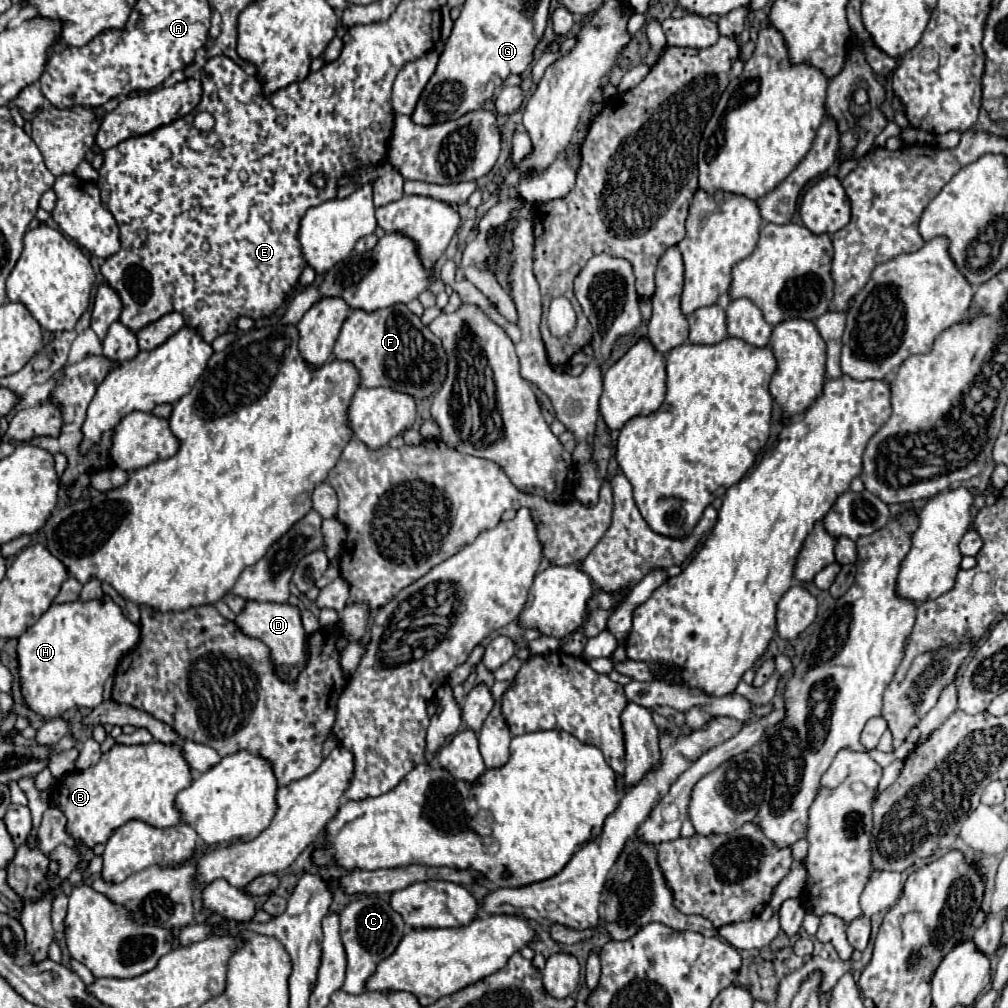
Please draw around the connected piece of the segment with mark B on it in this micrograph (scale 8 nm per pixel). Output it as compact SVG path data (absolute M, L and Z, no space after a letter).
M160 742L140 744L140 746L124 746L116 744L110 752L102 754L96 766L86 770L76 770L66 774L54 784L54 792L50 792L50 802L64 812L66 816L66 832L72 836L76 844L84 844L86 848L94 848L98 844L106 844L114 830L124 826L130 820L142 820L154 828L170 828L180 822L180 812L174 808L174 798L180 790L190 786L190 766L186 764L182 750L178 746L166 746Z

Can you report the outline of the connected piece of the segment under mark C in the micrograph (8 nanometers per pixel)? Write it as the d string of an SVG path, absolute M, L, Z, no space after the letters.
M364 896L358 898L354 902L350 902L342 912L340 912L340 936L342 936L342 944L346 950L346 960L348 960L348 968L346 968L346 980L342 990L348 994L362 994L364 992L364 980L376 970L378 962L382 962L384 958L388 958L398 942L404 936L404 920L400 914L396 914L390 904L382 898L372 898L372 896Z

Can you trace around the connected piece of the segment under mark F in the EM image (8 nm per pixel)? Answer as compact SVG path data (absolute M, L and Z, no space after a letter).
M404 304L378 310L378 314L352 310L334 344L334 358L356 366L360 386L392 388L416 400L434 396L446 382L448 372L448 356L442 342L420 322L418 316L410 314Z

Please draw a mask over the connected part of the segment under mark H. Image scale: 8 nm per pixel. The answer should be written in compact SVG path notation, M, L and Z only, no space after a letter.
M108 596L104 604L96 600L52 604L50 610L18 638L18 674L24 706L40 718L58 718L74 708L96 708L102 702L104 682L114 674L122 654L138 644L138 638L140 628L124 618L122 610Z

